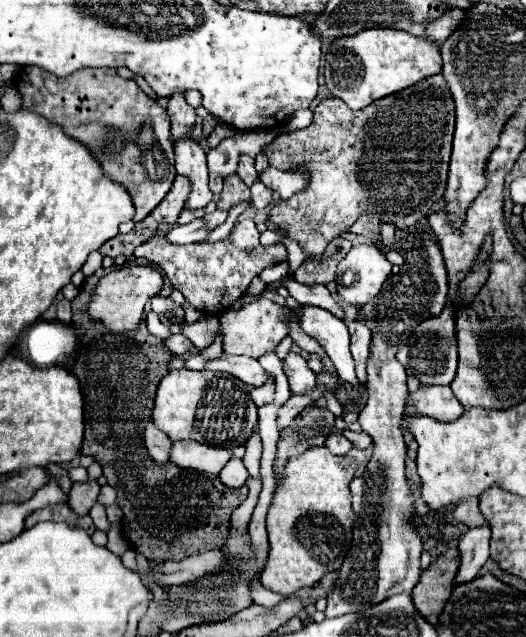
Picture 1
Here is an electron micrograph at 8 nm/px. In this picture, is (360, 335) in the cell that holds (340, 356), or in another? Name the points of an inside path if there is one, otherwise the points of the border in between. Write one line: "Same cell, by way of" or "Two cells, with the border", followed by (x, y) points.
Two cells, with the border (347, 325), (350, 334), (350, 351), (354, 360), (356, 375), (358, 381), (365, 386)

